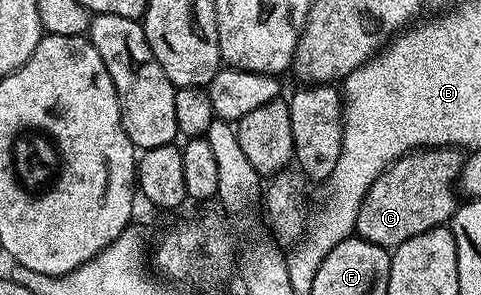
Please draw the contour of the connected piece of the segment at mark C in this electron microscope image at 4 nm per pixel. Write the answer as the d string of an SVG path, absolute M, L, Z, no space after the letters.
M427 148L395 159L365 192L355 220L355 234L366 242L394 248L434 226L450 223L457 209L451 186L453 190L463 160L464 155L455 148Z

